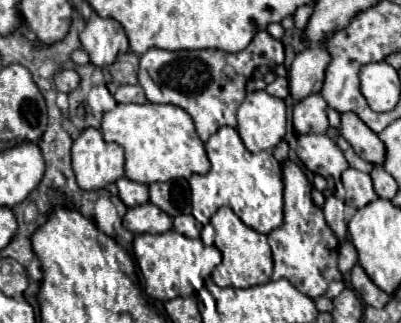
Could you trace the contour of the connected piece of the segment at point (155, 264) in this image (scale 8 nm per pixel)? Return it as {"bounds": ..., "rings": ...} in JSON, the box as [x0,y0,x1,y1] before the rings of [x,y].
{"bounds":[134,230,222,300],"rings":[[[168,230],[164,234],[138,234],[134,238],[134,256],[146,280],[146,294],[156,300],[194,296],[202,290],[204,280],[222,260],[214,246],[204,246],[202,240],[182,236],[176,230]]]}

